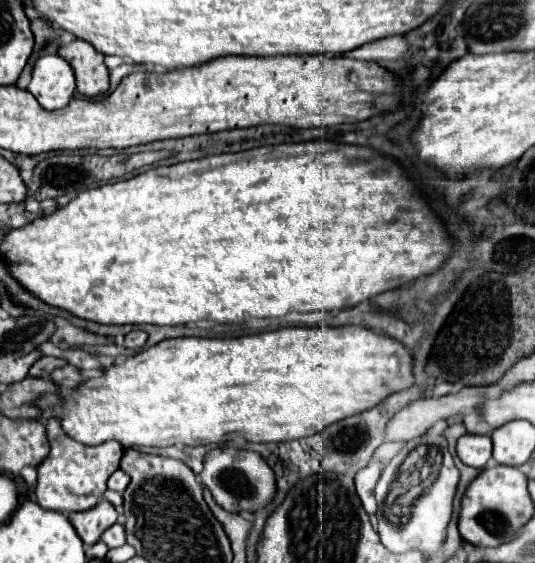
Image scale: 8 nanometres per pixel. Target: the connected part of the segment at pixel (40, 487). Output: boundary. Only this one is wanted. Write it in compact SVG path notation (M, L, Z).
M59 420L47 422L47 438L51 444L49 456L37 466L37 504L47 510L57 510L63 514L81 512L97 506L107 490L109 476L119 470L123 456L123 446L119 442L105 442L99 446L85 446L71 440L63 430Z

